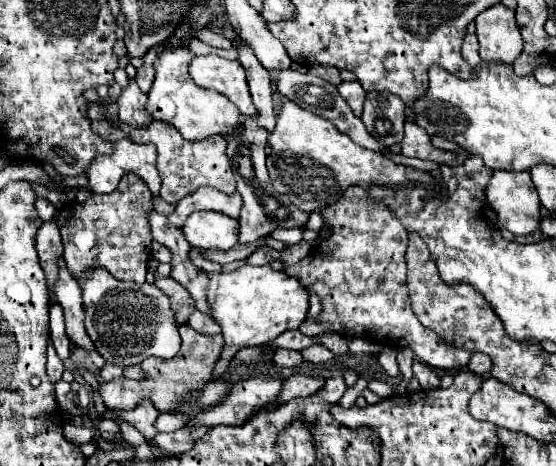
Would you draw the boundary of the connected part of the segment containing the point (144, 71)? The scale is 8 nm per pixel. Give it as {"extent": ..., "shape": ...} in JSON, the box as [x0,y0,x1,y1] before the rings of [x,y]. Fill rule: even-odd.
{"extent":[135,47,157,93],"shape":[[[151,47],[151,51],[147,51],[147,55],[143,55],[143,65],[137,69],[137,75],[135,75],[135,81],[139,83],[141,91],[147,93],[151,83],[153,83],[153,77],[155,77],[155,71],[153,71],[153,61],[157,59],[157,49]]]}

